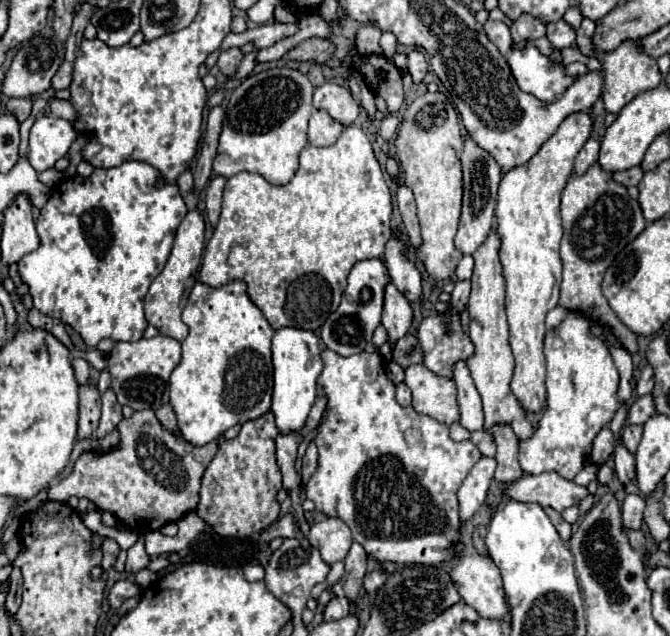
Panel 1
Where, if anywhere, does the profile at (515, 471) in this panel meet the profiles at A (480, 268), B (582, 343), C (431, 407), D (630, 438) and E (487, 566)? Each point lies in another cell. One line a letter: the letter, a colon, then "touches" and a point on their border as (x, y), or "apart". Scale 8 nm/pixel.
A: touches (506, 424)
B: touches (517, 458)
C: apart
D: apart
E: apart

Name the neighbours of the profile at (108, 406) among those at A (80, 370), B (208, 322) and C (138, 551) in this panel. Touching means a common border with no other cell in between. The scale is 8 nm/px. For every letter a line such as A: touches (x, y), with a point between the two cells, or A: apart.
A: apart
B: apart
C: apart

